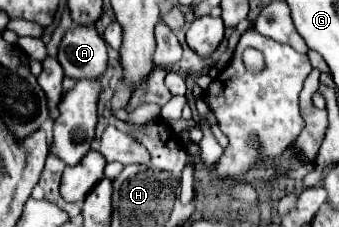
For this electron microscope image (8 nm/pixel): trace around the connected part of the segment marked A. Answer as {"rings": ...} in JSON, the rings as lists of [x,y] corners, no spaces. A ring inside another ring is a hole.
{"rings":[[[95,25],[71,27],[59,45],[59,63],[65,77],[101,77],[107,67],[107,43],[99,37]]]}

